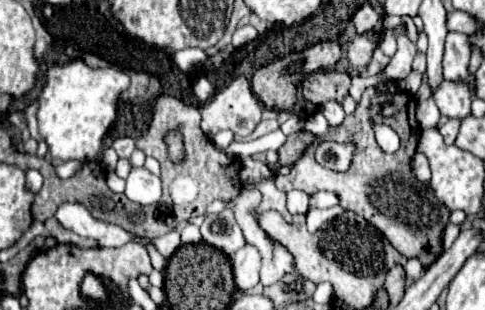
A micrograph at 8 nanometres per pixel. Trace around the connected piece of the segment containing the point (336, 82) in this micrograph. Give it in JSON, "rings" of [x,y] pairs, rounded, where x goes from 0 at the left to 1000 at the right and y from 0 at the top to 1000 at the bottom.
{"rings":[[[654,229],[629,242],[621,281],[625,281],[625,313],[649,339],[666,339],[670,326],[707,332],[724,281],[724,248],[715,235],[695,235],[695,229]]]}

